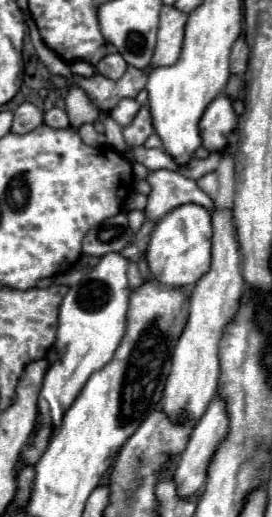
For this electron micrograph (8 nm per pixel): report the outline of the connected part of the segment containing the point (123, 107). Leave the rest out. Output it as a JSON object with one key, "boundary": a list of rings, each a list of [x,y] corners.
{"boundary":[[[122,99],[112,111],[110,111],[110,117],[120,125],[120,127],[126,127],[132,123],[134,115],[138,113],[140,109],[140,103],[136,99]]]}

